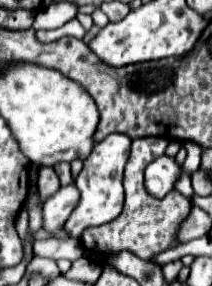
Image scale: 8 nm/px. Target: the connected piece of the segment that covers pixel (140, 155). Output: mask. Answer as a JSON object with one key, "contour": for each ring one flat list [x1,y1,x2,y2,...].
{"contour":[[144,137,144,139,132,141,130,159,124,169,124,189,126,189,124,211,116,221,110,221,108,225,86,229,84,237,82,237,84,249,94,249,96,253,102,253,102,255,110,255,110,253,126,249,140,259,150,259,152,255,178,245,176,231,178,231,182,219,186,219,186,215,190,213,192,203,178,191,168,193,164,199,156,199,152,195,148,195,148,191,142,185,144,169,148,167,148,163,152,163,156,157,160,157,164,153,166,145,168,145,168,141,164,137,148,137,148,139]]}

